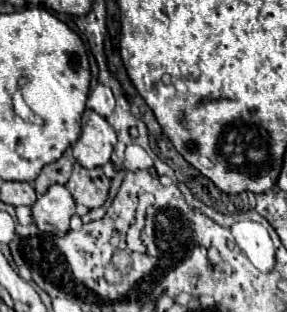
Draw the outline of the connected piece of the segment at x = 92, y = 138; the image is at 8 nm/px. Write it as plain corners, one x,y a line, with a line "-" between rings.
86,110
82,116
82,134
72,146
76,162
80,162
84,168
104,166
106,162
110,162
114,144
116,132
106,122
106,118
98,116
94,110

